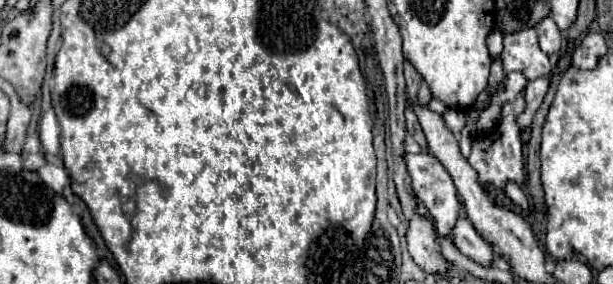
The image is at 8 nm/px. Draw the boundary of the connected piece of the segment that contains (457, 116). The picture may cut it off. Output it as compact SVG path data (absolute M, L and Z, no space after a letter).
M447 109L447 111L443 113L443 119L445 119L447 127L459 137L461 129L465 127L465 113L463 113L461 109Z

